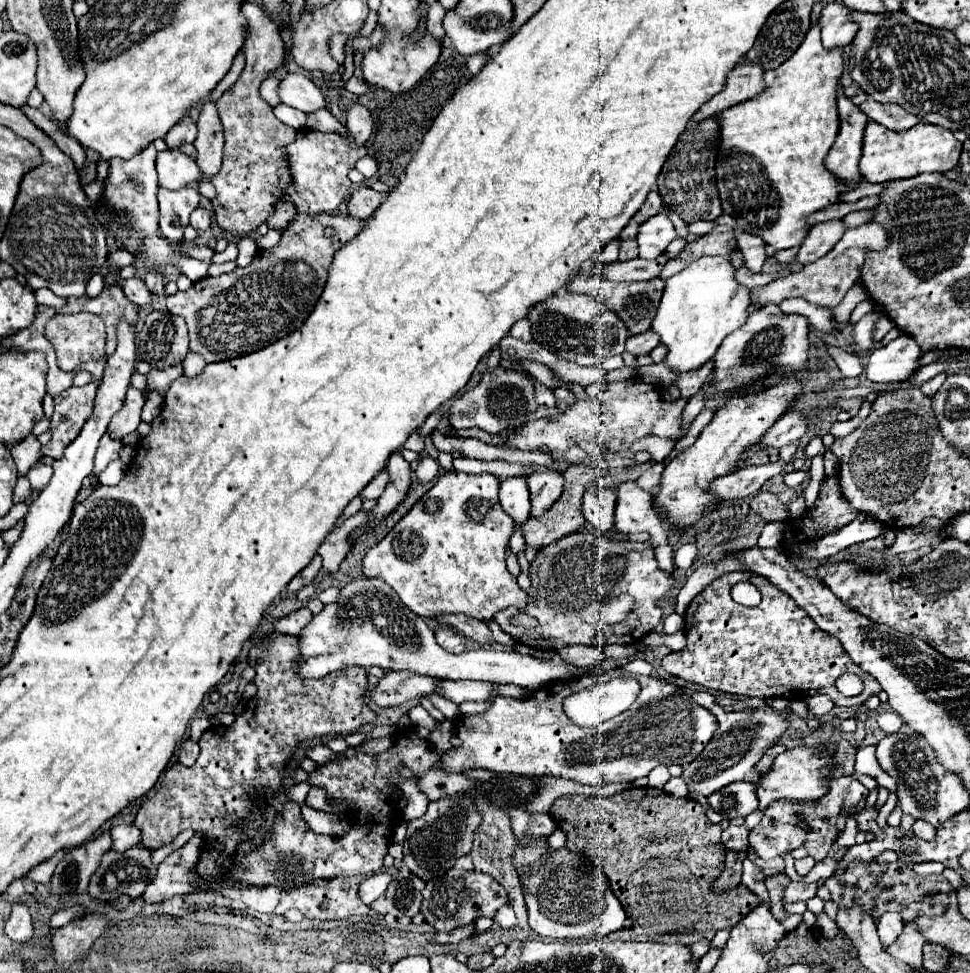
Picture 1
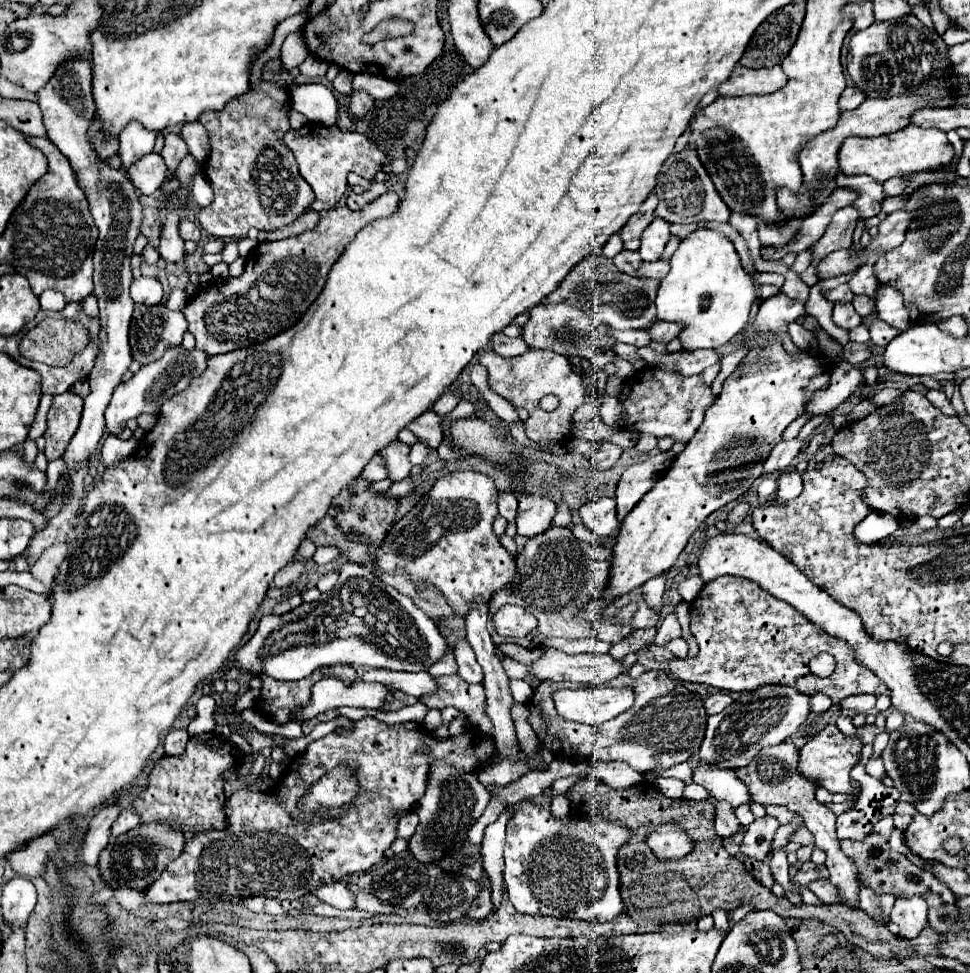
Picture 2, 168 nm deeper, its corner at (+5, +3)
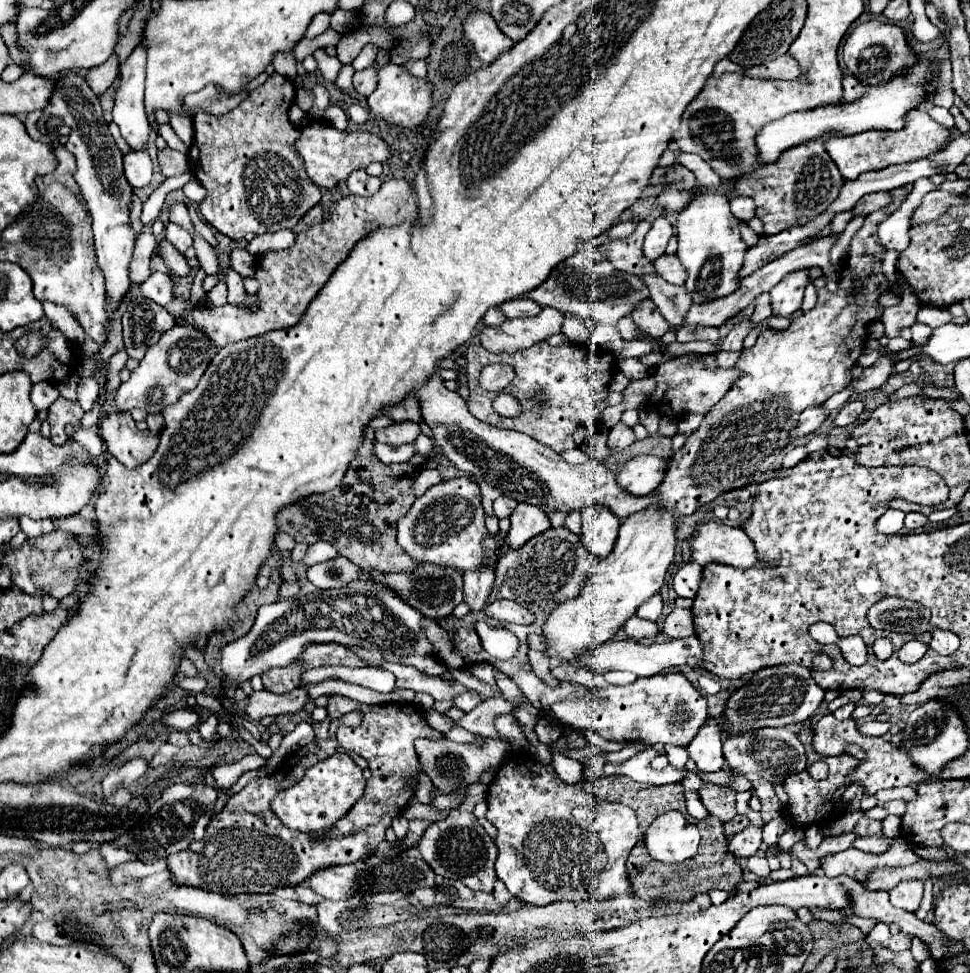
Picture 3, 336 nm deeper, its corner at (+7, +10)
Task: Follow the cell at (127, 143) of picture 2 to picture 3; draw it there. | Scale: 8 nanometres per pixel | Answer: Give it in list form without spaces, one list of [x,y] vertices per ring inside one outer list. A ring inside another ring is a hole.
[[[141,43],[133,49],[133,53],[119,65],[119,87],[115,91],[115,107],[113,107],[113,121],[119,125],[121,135],[131,145],[131,149],[141,149],[149,139],[151,125],[145,113],[143,89],[145,89],[145,63],[147,63],[147,47]]]

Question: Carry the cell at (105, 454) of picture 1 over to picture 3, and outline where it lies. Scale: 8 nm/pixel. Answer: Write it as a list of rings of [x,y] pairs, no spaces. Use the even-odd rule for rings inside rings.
[[[177,323],[173,329],[169,329],[147,353],[145,359],[139,363],[139,367],[131,373],[131,379],[121,383],[121,387],[115,393],[115,403],[121,411],[131,411],[133,407],[141,407],[147,409],[147,413],[161,413],[163,407],[173,405],[179,401],[179,397],[191,389],[195,389],[195,385],[199,383],[201,375],[207,369],[207,363],[217,355],[217,347],[209,341],[209,337],[193,327],[193,325],[185,325],[185,323]],[[177,347],[177,363],[179,369],[171,371],[169,365],[169,355],[171,351]]]

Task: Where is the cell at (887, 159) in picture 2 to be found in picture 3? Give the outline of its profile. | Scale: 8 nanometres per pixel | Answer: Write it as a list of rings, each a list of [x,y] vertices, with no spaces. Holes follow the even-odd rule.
[[[919,109],[919,111],[911,111],[911,115],[907,115],[907,127],[903,131],[865,131],[865,133],[857,135],[835,136],[825,141],[825,149],[827,149],[829,157],[835,161],[835,165],[839,167],[843,179],[853,181],[865,171],[875,171],[875,169],[883,169],[883,167],[897,165],[897,163],[925,159],[925,157],[945,149],[949,141],[951,141],[949,129],[935,123],[927,115],[925,109]]]

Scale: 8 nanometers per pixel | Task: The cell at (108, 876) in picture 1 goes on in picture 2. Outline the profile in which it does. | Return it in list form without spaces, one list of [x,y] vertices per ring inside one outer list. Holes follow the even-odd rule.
[[[139,824],[129,834],[121,834],[113,838],[107,848],[99,856],[99,874],[105,882],[105,886],[117,890],[117,888],[137,888],[143,890],[153,880],[159,878],[159,874],[165,870],[169,862],[173,862],[181,850],[183,850],[183,834],[169,830],[169,826],[161,824]]]

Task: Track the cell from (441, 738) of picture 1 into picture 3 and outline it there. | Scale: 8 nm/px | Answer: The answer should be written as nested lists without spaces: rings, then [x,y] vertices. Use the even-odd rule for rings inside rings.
[[[461,693],[461,695],[457,695],[455,697],[455,707],[459,707],[459,709],[463,709],[465,713],[467,711],[471,711],[471,709],[475,709],[479,703],[483,701],[483,697],[479,697],[479,695],[475,695],[475,693]]]

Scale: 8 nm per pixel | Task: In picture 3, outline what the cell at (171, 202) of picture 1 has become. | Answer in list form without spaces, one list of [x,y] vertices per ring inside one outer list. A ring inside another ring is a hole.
[[[165,239],[159,241],[159,251],[163,253],[163,261],[171,269],[173,275],[177,275],[177,277],[193,277],[195,275],[195,271],[187,265],[185,257],[179,255],[175,251],[175,247],[171,247],[171,243],[167,243]]]

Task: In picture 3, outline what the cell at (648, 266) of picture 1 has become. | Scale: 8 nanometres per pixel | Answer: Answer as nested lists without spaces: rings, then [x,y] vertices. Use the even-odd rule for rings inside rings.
[[[661,255],[653,265],[655,265],[657,273],[659,273],[667,283],[683,285],[683,283],[687,281],[687,271],[685,271],[685,267],[679,263],[679,259],[677,259],[675,255]]]

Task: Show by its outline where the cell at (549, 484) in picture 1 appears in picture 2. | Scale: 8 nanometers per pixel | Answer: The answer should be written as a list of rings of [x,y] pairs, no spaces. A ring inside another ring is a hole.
[[[523,492],[519,496],[519,512],[517,512],[517,534],[521,536],[537,536],[551,526],[555,514],[555,502],[549,494],[529,494]]]

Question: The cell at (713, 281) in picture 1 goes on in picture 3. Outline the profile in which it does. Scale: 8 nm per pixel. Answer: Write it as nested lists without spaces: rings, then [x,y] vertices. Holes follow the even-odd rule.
[[[697,191],[695,197],[677,213],[675,227],[679,239],[677,257],[689,273],[685,289],[693,301],[711,301],[735,291],[735,287],[739,287],[737,273],[749,247],[741,241],[739,219],[729,211],[729,199],[721,193]]]

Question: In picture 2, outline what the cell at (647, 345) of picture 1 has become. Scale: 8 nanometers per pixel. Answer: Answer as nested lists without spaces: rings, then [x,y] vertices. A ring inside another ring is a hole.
[[[655,322],[647,332],[649,332],[651,340],[667,344],[667,342],[671,342],[673,338],[677,338],[677,330],[679,330],[679,328],[681,328],[681,326],[673,324],[673,322]]]

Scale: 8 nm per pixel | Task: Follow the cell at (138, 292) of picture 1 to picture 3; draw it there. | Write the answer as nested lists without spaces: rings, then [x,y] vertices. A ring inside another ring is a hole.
[[[153,273],[145,283],[139,285],[143,297],[159,303],[159,305],[167,305],[173,295],[175,295],[175,287],[173,287],[173,279],[171,275],[165,273]]]

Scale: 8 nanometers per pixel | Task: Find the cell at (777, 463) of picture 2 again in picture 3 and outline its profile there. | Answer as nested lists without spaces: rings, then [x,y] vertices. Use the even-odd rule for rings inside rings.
[[[817,405],[817,407],[807,407],[807,409],[799,415],[799,427],[795,427],[793,439],[811,435],[811,433],[827,419],[827,415],[829,415],[829,411],[825,411],[821,405]]]

